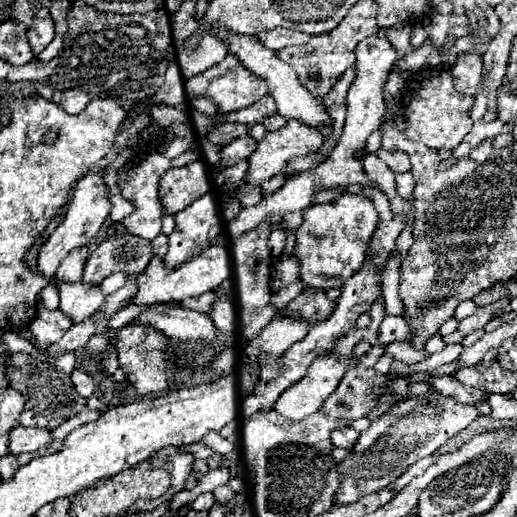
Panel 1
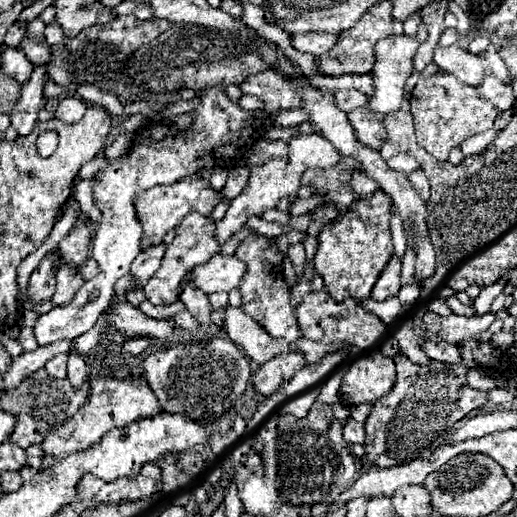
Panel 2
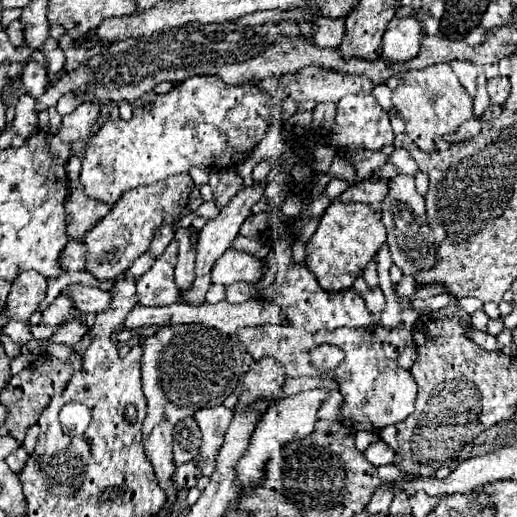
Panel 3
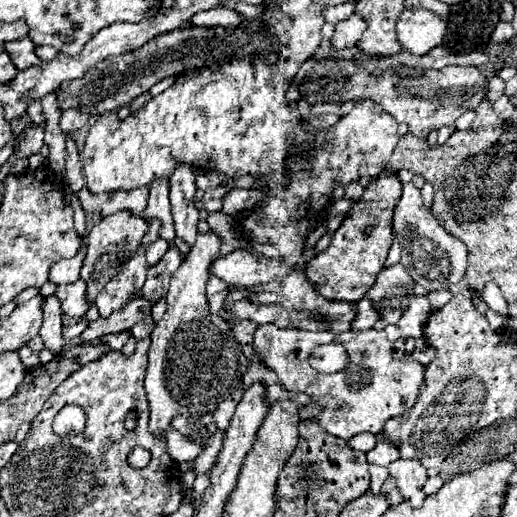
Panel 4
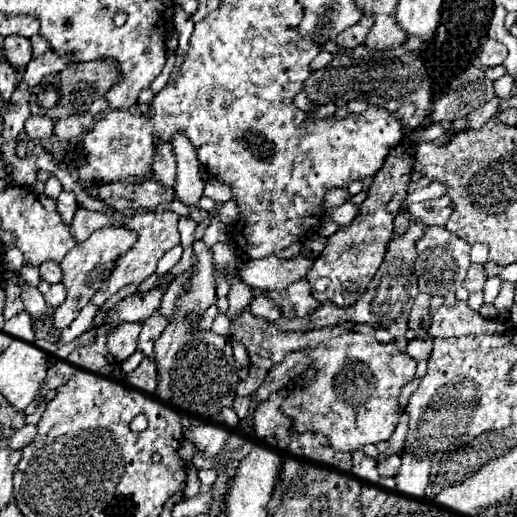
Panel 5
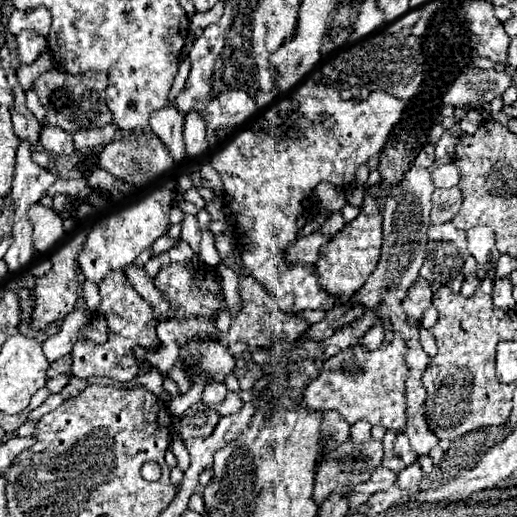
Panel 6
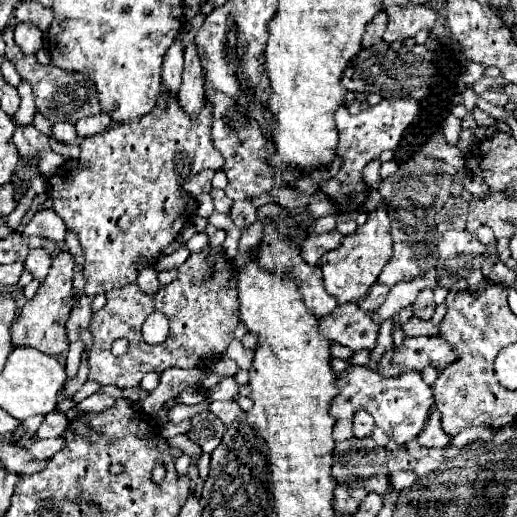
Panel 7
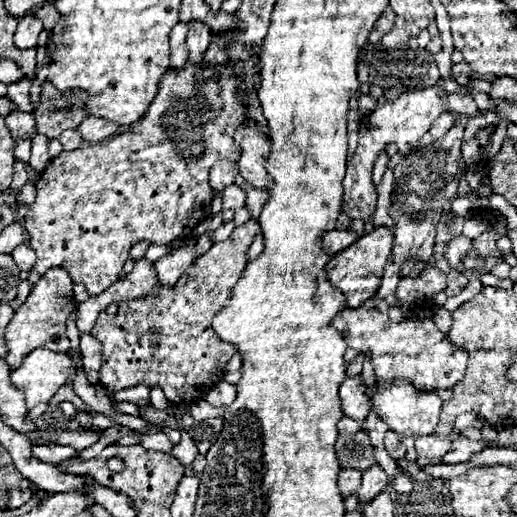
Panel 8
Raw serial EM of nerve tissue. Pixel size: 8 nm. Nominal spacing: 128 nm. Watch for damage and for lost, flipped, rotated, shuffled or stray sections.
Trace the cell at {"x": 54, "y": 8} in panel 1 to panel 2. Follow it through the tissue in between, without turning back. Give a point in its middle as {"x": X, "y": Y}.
{"x": 55, "y": 34}

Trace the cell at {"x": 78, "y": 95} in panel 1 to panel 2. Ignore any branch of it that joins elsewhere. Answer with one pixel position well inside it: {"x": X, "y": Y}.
{"x": 72, "y": 110}

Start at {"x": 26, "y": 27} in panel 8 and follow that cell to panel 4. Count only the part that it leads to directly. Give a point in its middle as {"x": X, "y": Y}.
{"x": 23, "y": 53}

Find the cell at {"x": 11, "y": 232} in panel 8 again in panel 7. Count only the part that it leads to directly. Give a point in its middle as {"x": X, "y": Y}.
{"x": 13, "y": 249}

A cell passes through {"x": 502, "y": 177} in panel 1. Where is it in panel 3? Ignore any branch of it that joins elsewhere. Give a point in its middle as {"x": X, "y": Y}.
{"x": 483, "y": 198}

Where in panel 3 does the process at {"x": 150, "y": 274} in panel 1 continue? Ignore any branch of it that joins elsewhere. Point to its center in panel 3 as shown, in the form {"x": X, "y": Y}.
{"x": 234, "y": 266}

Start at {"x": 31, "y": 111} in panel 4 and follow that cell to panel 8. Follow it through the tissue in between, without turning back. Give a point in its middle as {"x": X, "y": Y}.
{"x": 71, "y": 141}

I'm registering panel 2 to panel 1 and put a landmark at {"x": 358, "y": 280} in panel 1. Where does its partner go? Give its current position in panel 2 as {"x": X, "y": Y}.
{"x": 373, "y": 292}

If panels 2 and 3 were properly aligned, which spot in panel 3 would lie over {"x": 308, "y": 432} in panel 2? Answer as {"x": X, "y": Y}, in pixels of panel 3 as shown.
{"x": 319, "y": 445}

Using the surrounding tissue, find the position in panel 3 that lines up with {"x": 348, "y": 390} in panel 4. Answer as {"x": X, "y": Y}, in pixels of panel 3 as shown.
{"x": 349, "y": 389}

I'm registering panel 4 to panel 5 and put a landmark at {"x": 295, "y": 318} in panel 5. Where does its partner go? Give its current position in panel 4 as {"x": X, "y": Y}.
{"x": 296, "y": 314}

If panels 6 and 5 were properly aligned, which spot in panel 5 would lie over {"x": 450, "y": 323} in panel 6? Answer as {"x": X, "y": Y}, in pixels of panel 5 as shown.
{"x": 451, "y": 336}

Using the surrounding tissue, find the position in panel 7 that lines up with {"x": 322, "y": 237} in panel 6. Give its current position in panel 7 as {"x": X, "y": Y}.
{"x": 324, "y": 241}

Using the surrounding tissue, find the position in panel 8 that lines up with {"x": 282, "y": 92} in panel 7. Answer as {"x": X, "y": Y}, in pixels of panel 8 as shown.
{"x": 285, "y": 86}

